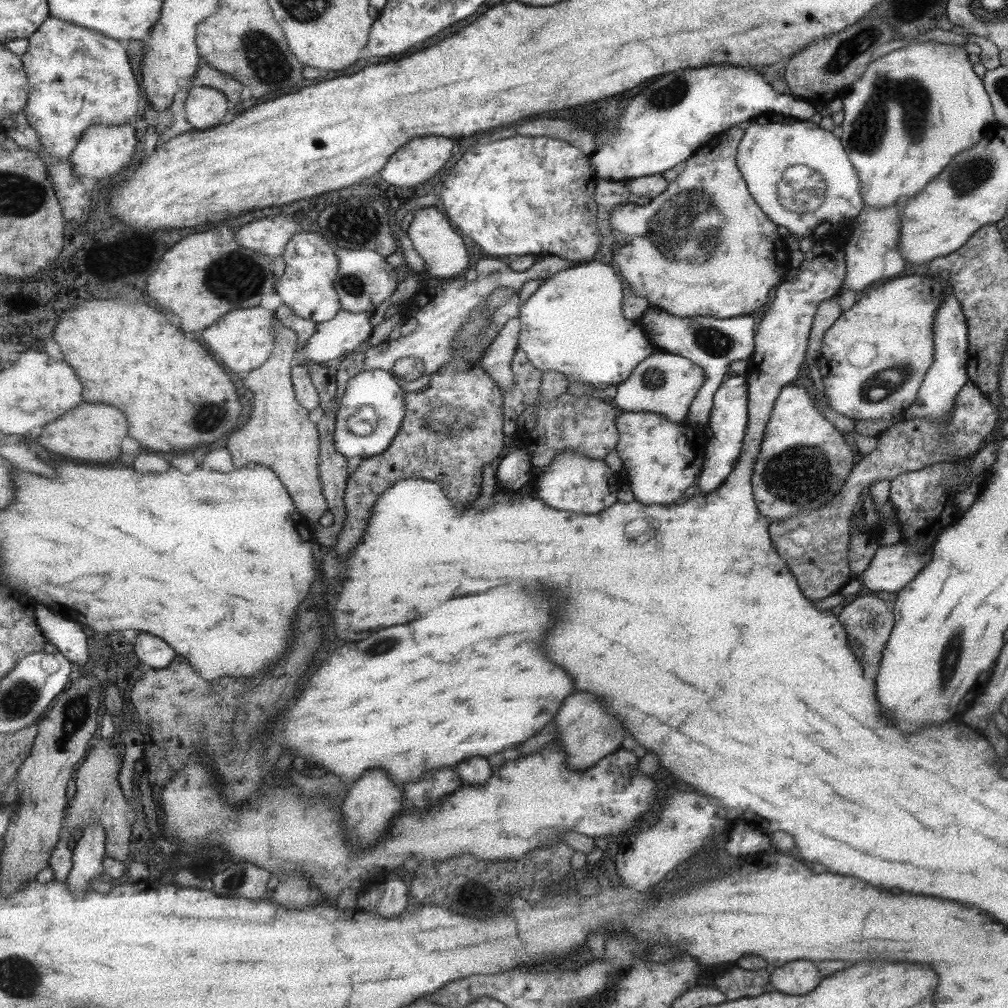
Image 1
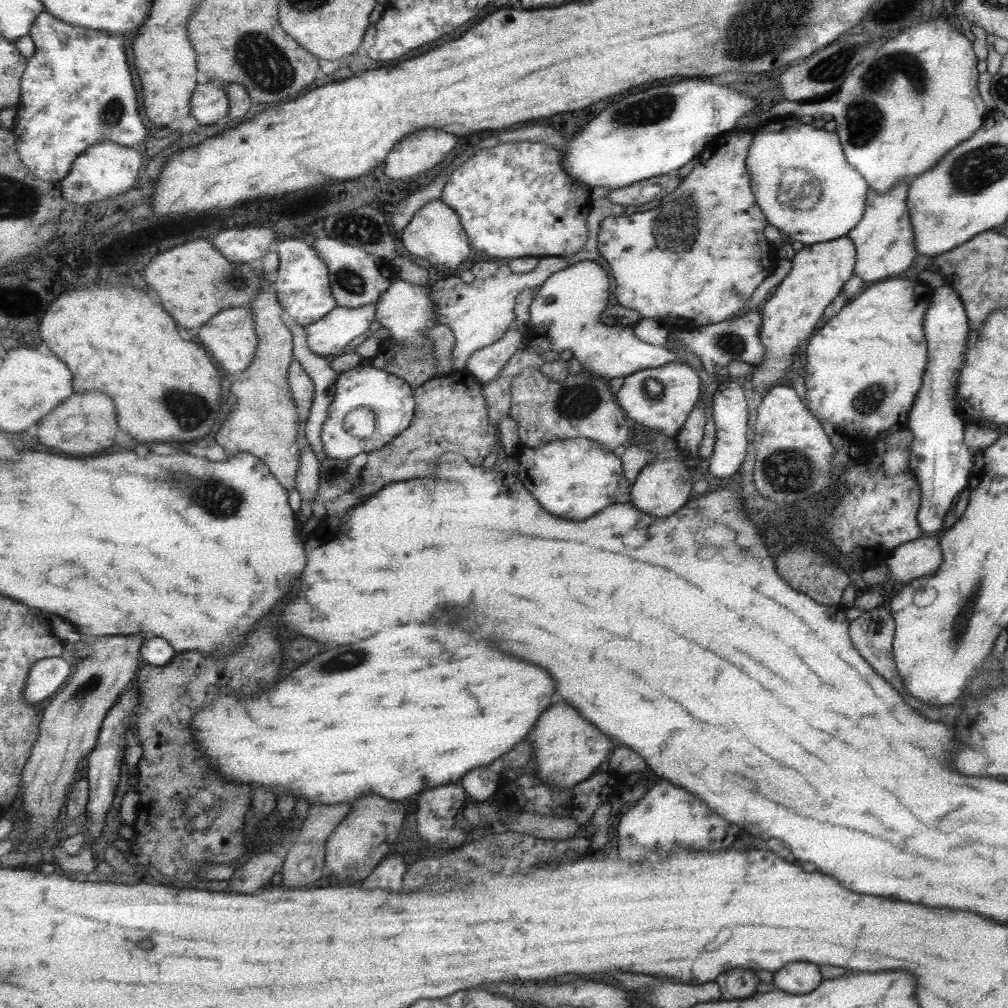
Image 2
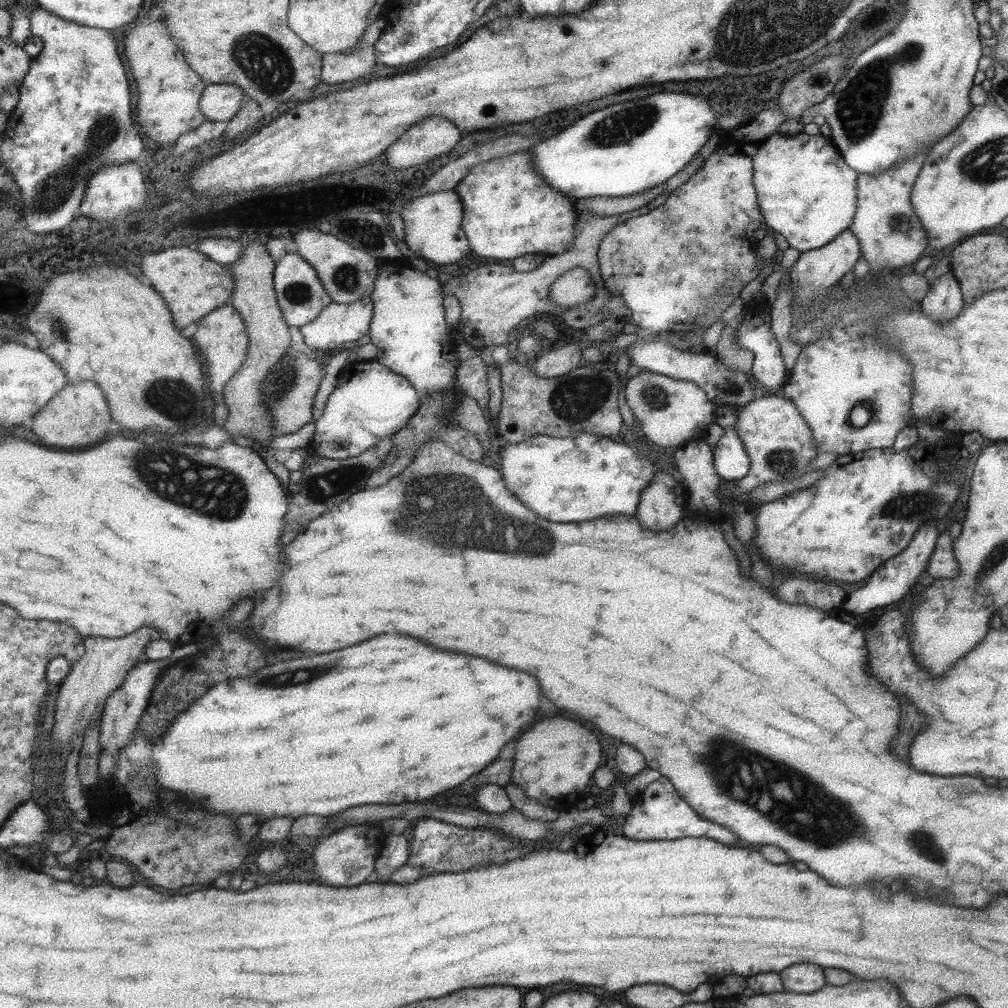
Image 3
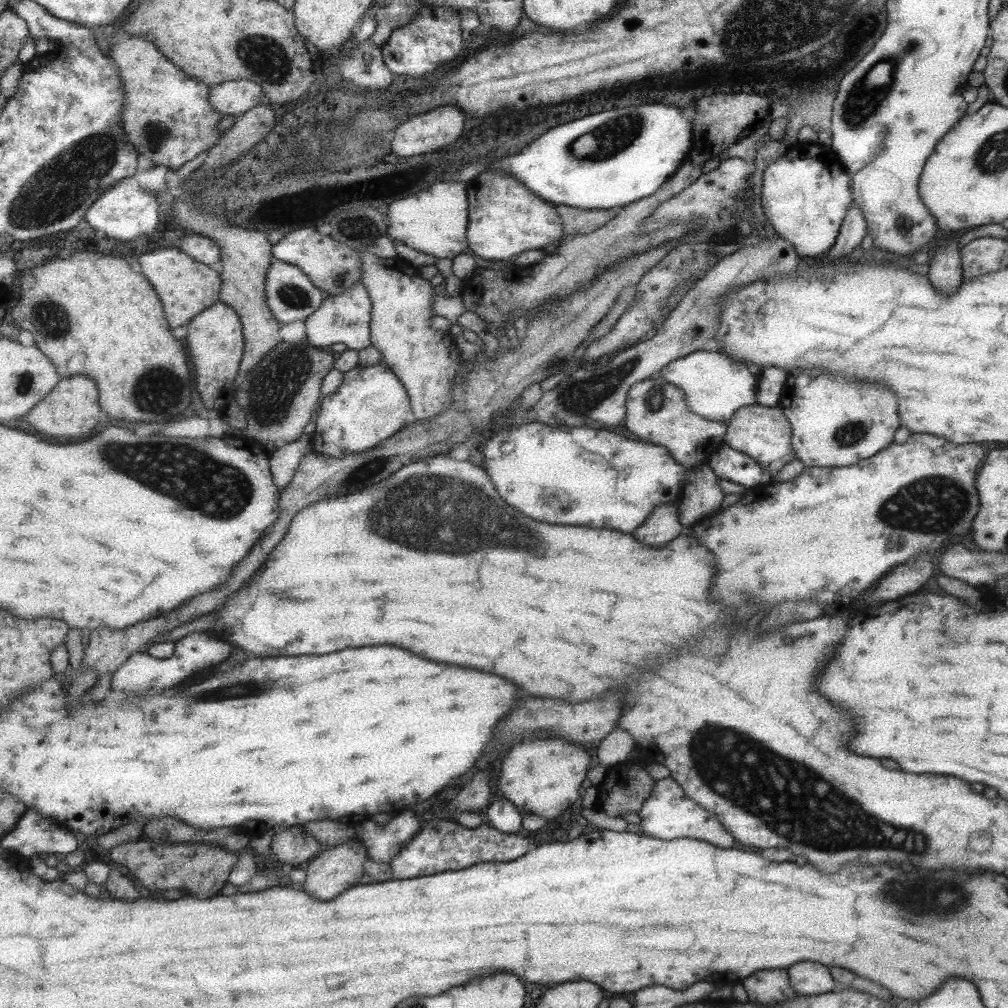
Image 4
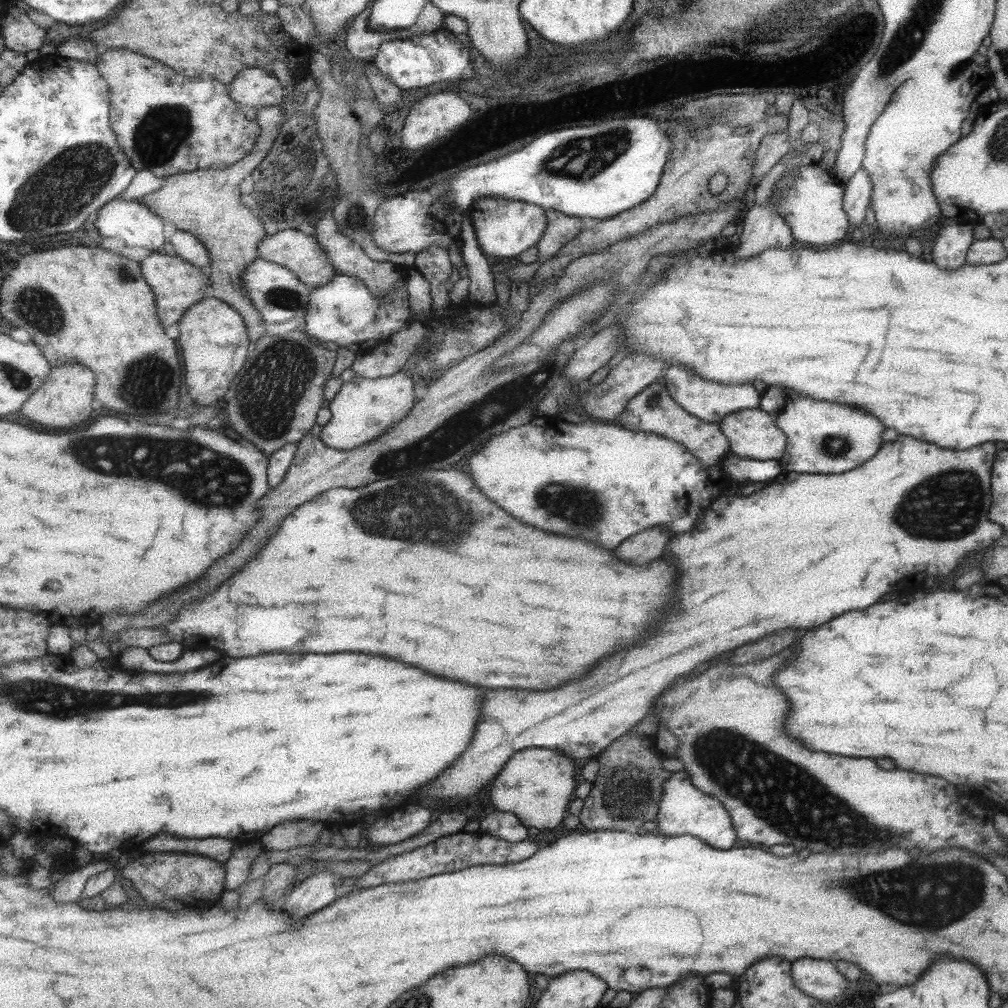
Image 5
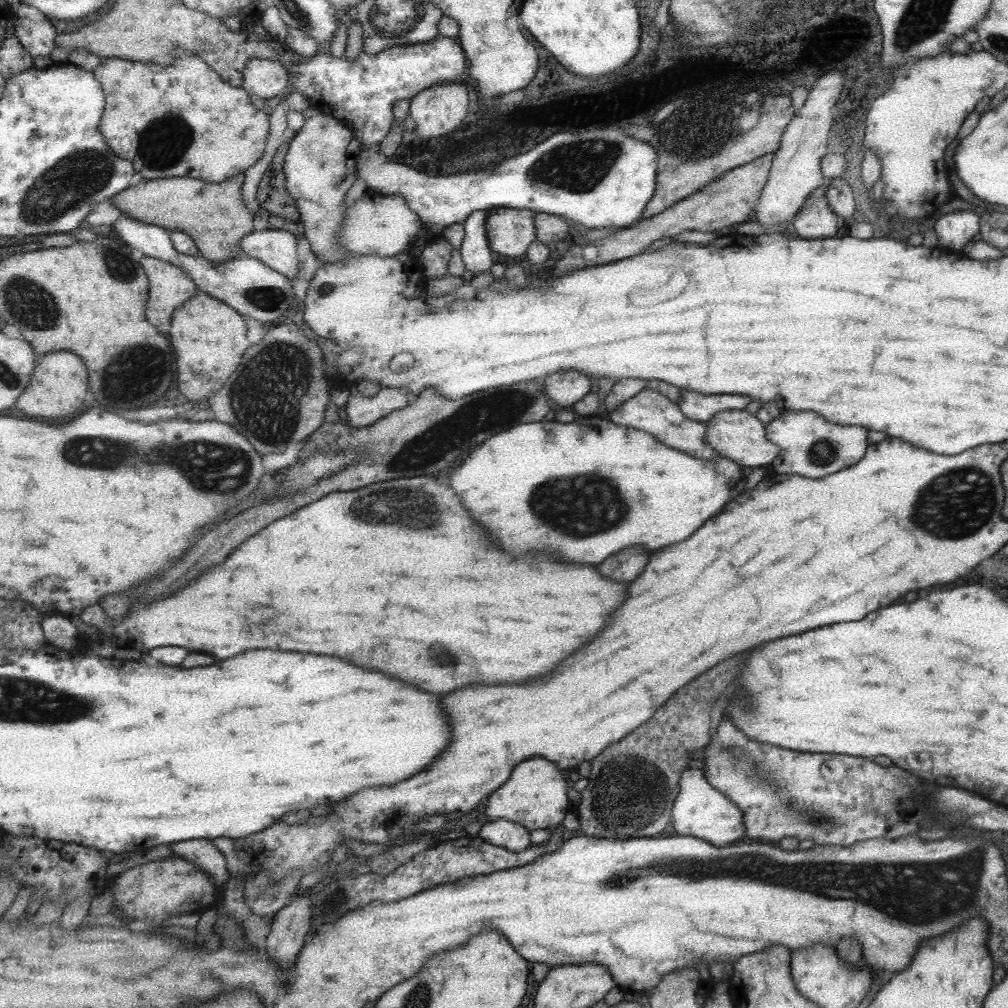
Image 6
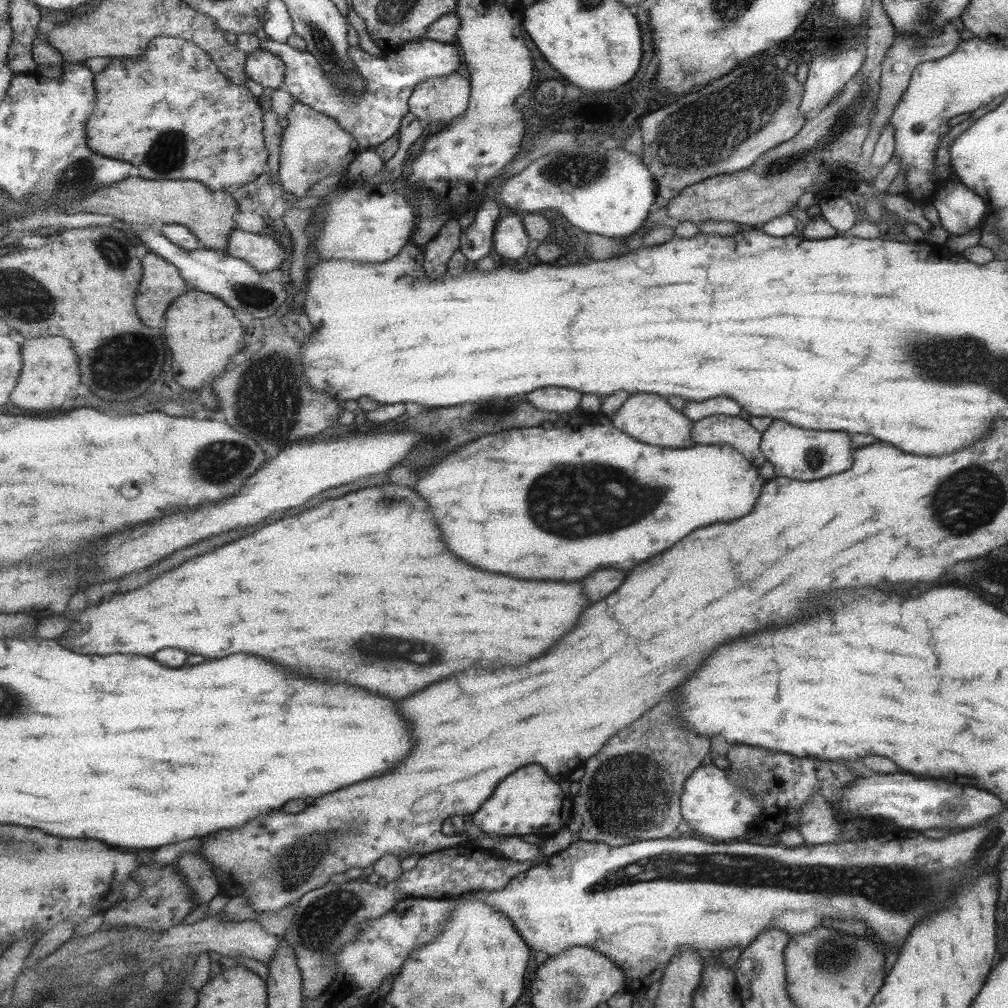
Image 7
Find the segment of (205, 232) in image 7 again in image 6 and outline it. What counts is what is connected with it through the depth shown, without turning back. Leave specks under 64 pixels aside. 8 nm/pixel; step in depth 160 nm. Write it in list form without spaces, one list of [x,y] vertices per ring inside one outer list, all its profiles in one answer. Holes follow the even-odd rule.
[[[245,172],[220,183],[209,182],[190,175],[155,180],[139,178],[131,188],[111,200],[114,200],[114,206],[121,212],[129,213],[133,218],[139,219],[141,222],[155,223],[172,231],[183,230],[192,235],[203,257],[216,262],[216,264],[222,264],[222,262],[235,260],[244,254],[241,246],[242,240],[261,227],[255,220],[255,214],[251,214],[241,202],[241,193],[244,191],[246,177]]]

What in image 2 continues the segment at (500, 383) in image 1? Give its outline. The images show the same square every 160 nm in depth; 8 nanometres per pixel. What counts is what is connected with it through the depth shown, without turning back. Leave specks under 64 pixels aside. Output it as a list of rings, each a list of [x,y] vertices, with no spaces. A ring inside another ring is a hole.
[[[517,327],[507,329],[497,342],[480,348],[468,357],[465,372],[478,383],[491,382],[518,351],[522,341],[522,334],[517,331]]]

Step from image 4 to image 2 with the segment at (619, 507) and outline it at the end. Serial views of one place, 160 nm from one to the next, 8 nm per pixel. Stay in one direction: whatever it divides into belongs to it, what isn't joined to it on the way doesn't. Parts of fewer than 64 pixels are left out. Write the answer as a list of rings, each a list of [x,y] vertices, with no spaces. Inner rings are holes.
[[[579,436],[554,440],[535,449],[521,447],[521,450],[523,452],[517,460],[517,468],[513,468],[512,473],[522,482],[525,490],[529,488],[529,492],[533,492],[533,498],[537,498],[537,502],[541,502],[541,506],[545,506],[549,514],[581,520],[589,518],[591,510],[593,514],[603,510],[607,506],[607,498],[613,505],[630,500],[631,487],[625,480],[619,460],[611,451],[601,450],[599,444],[593,440]]]

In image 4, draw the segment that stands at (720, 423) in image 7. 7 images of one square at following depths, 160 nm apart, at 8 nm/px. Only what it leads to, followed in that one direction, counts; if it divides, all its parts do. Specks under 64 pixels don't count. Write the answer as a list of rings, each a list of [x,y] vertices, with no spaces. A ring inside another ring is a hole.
[[[757,404],[737,409],[726,422],[724,444],[755,459],[760,467],[774,476],[787,462],[796,458],[792,442],[792,425],[779,406],[766,407]]]

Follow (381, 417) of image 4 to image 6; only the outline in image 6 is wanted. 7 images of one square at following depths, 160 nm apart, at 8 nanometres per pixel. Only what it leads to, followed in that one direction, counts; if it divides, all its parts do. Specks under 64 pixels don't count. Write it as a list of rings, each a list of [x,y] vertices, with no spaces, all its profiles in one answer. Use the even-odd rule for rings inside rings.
[[[383,388],[374,397],[363,396],[359,390],[351,390],[345,406],[345,418],[340,420],[352,428],[365,428],[387,414],[405,408],[411,401],[407,388]]]

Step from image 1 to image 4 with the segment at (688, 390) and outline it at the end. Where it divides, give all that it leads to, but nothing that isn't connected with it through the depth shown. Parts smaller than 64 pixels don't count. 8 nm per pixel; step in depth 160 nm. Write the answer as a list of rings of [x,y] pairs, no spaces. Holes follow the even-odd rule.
[[[643,379],[628,392],[625,428],[643,441],[665,447],[671,457],[685,469],[707,462],[708,456],[724,444],[726,422],[706,419],[686,405],[684,392],[664,379]]]

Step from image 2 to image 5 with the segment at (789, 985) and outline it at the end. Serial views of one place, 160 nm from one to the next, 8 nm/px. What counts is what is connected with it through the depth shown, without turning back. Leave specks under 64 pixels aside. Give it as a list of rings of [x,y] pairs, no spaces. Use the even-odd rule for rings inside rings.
[[[801,958],[791,964],[793,964],[792,982],[806,995],[821,1002],[827,998],[843,996],[843,990],[847,988],[847,984],[843,976],[835,972],[833,964],[823,960],[811,960],[811,958]]]

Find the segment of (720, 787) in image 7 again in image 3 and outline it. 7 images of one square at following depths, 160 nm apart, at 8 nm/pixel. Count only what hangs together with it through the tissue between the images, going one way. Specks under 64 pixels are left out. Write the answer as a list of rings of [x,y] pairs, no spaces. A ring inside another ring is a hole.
[[[664,776],[649,783],[644,790],[628,803],[621,825],[622,836],[629,840],[675,840],[685,837],[711,838],[725,846],[733,846],[737,835],[719,823],[700,816],[676,793],[671,782]]]

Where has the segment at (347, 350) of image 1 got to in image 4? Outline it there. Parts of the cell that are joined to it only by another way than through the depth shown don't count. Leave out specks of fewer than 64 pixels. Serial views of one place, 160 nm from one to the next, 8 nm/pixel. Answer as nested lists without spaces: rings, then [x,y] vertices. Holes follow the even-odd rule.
[[[361,281],[343,294],[328,295],[321,308],[306,320],[307,342],[316,347],[345,344],[349,349],[362,351],[372,344],[372,308],[369,291]]]

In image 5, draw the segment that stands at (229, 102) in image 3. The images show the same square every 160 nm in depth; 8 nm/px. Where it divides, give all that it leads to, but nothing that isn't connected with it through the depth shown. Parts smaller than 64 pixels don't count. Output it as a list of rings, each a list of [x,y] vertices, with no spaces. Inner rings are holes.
[[[247,67],[229,87],[231,98],[245,108],[271,107],[281,104],[285,99],[281,81],[264,68]]]

